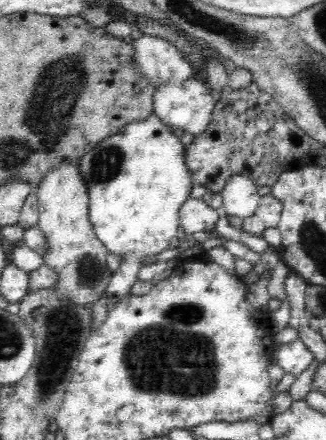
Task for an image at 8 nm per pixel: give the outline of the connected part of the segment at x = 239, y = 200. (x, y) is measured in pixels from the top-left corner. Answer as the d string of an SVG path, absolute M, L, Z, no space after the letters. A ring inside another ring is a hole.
M244 175L231 176L220 191L222 207L227 215L245 219L256 212L260 202L258 185Z

